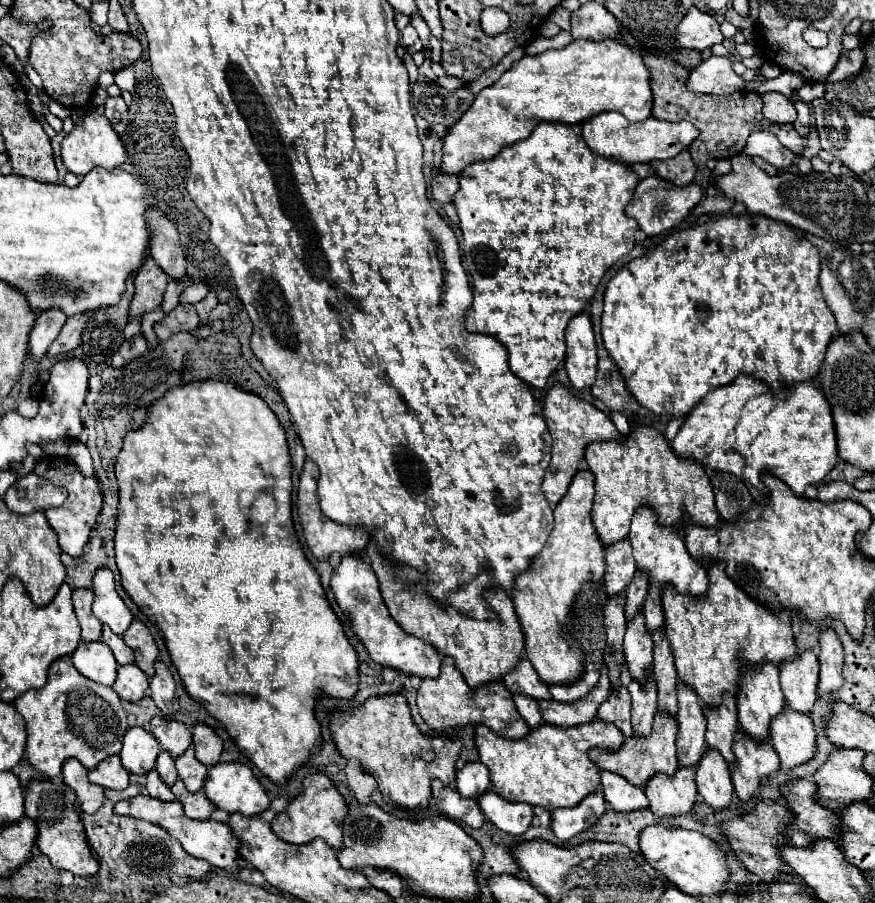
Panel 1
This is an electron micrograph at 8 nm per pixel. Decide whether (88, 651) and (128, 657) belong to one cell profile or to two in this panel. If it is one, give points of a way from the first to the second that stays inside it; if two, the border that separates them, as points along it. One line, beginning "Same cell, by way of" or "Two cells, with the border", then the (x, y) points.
Two cells, with the border (100, 640), (104, 644), (107, 644), (107, 647), (111, 648), (111, 651), (114, 653), (116, 662), (119, 664), (119, 666)

